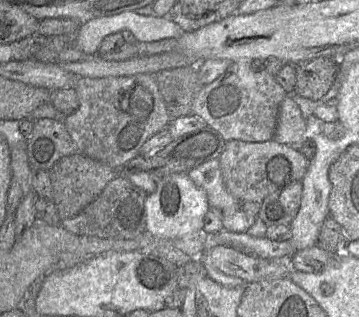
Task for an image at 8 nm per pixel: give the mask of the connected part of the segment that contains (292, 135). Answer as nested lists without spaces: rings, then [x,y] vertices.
[[[286,96],[280,104],[273,140],[298,150],[308,137],[310,137],[310,128],[307,119],[302,115],[297,103]]]

